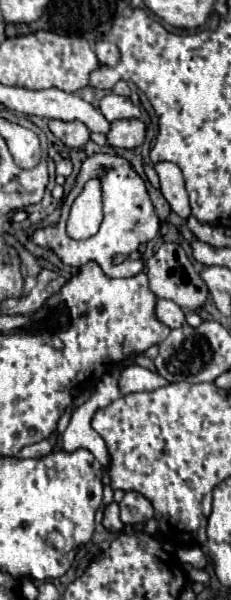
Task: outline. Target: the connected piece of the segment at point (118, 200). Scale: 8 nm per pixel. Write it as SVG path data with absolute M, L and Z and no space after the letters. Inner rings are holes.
M92 155L82 163L76 187L64 197L64 205L62 205L62 217L56 225L50 227L42 227L36 229L32 235L32 241L44 249L54 251L64 265L70 267L84 267L88 261L96 261L100 265L100 269L106 273L106 277L136 277L138 273L144 271L144 263L142 261L132 261L130 253L138 249L140 243L150 241L160 232L160 219L154 211L154 205L150 201L150 195L146 191L146 185L142 181L142 177L132 169L132 165L116 155ZM90 179L100 179L102 181L102 199L104 199L104 221L100 225L100 231L84 241L76 241L72 237L68 237L66 233L66 219L68 219L68 211L72 201L82 193L84 183L88 183ZM120 253L124 255L124 263L122 265L112 265L112 257Z

